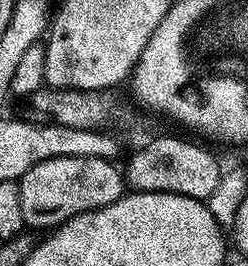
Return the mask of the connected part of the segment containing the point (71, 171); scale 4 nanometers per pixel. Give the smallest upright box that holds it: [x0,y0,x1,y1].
[17,157,124,229]

